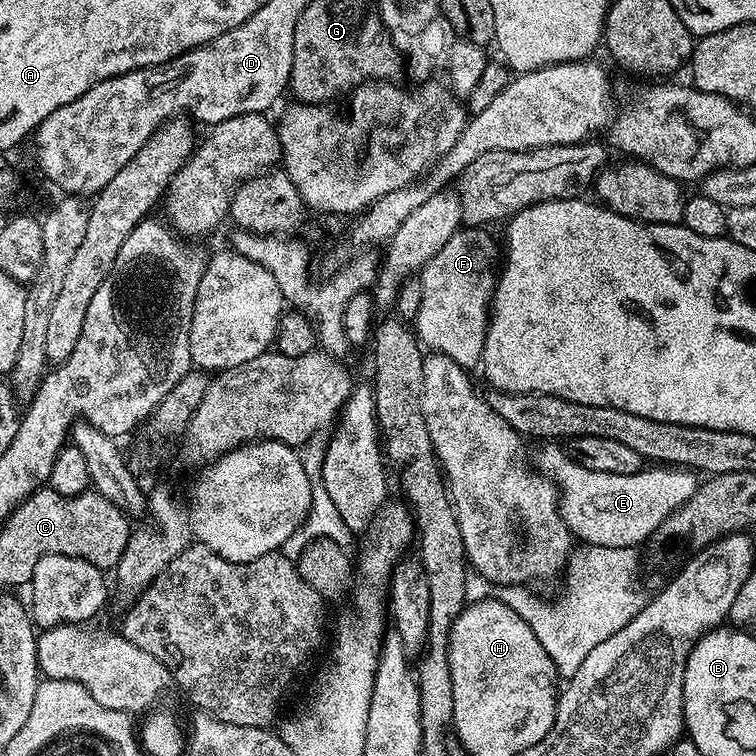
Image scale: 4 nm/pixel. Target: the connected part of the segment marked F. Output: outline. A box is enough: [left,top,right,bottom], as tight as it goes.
[414,226,498,370]

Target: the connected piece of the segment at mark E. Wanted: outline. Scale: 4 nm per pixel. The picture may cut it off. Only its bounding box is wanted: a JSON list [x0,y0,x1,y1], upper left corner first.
[535,442,698,548]

